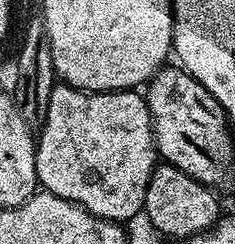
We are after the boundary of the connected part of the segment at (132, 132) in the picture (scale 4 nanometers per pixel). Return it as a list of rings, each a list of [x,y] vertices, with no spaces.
[[[57,85],[49,97],[49,113],[45,117],[41,130],[37,135],[37,146],[35,149],[35,168],[39,178],[38,186],[42,190],[53,193],[70,203],[76,203],[78,207],[84,207],[89,214],[95,215],[98,219],[106,219],[116,225],[123,225],[126,219],[131,219],[135,214],[142,212],[145,201],[146,189],[149,187],[150,178],[153,177],[154,169],[157,166],[157,152],[155,149],[155,130],[151,124],[151,114],[147,108],[146,98],[138,90],[129,91],[80,91],[78,87]]]

